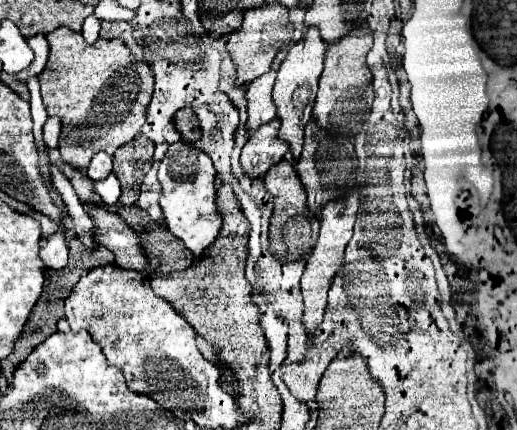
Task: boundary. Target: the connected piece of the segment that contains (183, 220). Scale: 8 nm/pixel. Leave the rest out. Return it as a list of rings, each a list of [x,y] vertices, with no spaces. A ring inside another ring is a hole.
[[[176,142],[168,148],[164,160],[160,162],[158,178],[162,182],[162,196],[160,206],[166,216],[168,230],[178,236],[194,254],[202,254],[220,234],[222,216],[216,206],[216,170],[206,156],[206,152],[194,148],[188,142]]]

